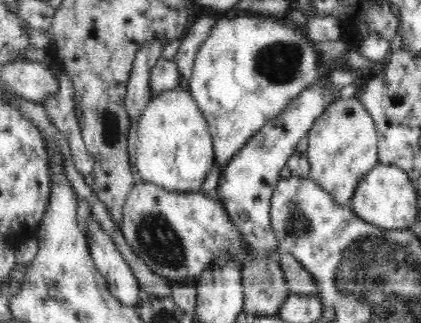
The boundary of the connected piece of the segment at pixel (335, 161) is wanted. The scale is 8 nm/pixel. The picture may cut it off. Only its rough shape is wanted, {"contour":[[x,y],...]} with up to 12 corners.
{"contour":[[358,94],[307,132],[309,178],[350,207],[378,135]]}

